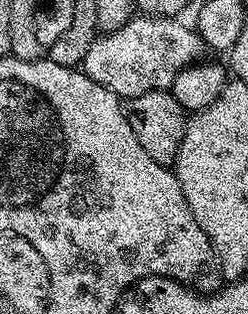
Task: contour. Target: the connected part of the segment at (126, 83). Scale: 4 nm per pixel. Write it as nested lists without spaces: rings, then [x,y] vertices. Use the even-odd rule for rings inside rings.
[[[132,17],[121,29],[100,34],[89,45],[89,53],[85,53],[83,74],[120,97],[168,90],[173,77],[205,51],[198,30],[179,21],[175,17]]]

